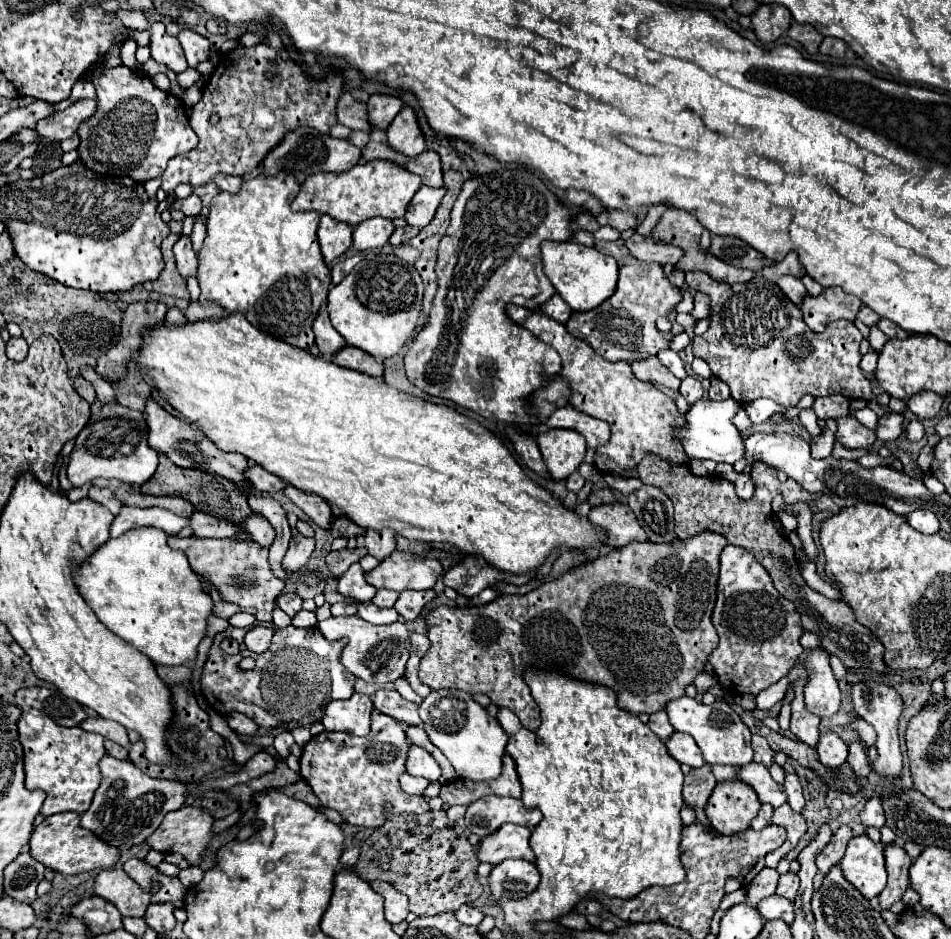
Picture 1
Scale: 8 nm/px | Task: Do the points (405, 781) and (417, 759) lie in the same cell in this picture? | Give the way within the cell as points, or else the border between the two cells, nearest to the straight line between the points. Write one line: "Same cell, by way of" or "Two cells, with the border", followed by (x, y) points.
Two cells, with the border (406, 772), (408, 772), (410, 775), (416, 776), (417, 778), (428, 779), (428, 781), (431, 782)

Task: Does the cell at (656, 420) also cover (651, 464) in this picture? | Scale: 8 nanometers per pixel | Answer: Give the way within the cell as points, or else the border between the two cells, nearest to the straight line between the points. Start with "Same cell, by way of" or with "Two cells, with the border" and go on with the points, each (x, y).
Two cells, with the border (637, 477), (636, 467), (649, 454), (659, 455), (673, 466), (688, 466)

